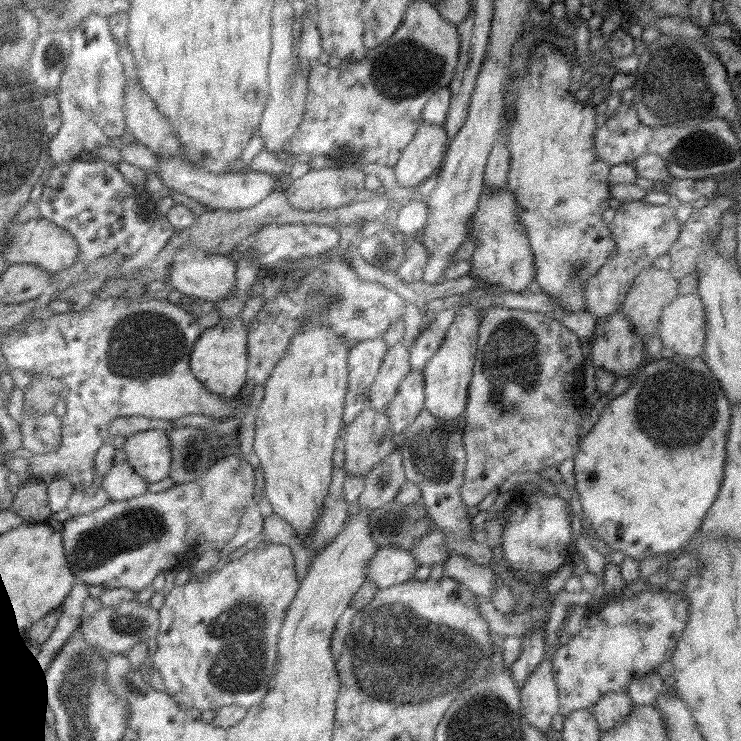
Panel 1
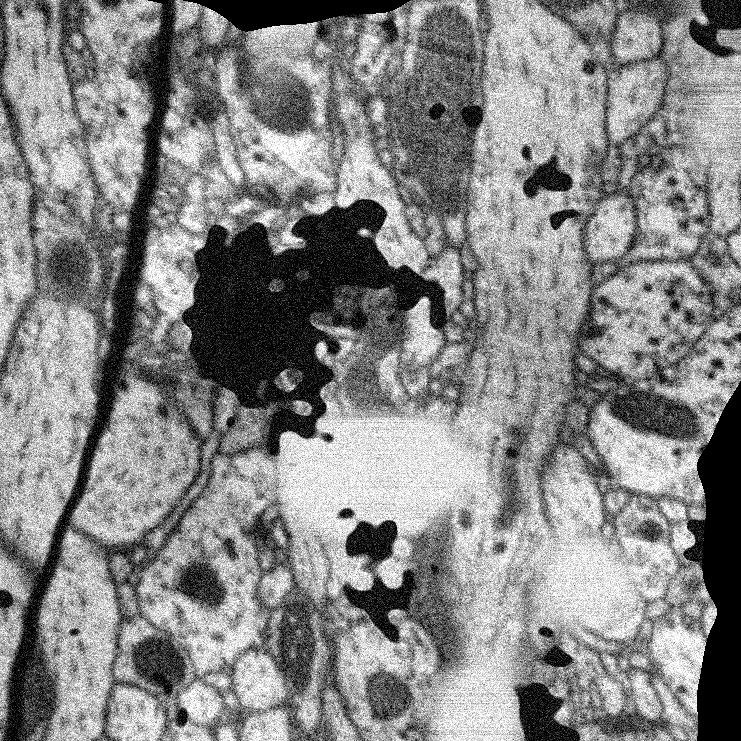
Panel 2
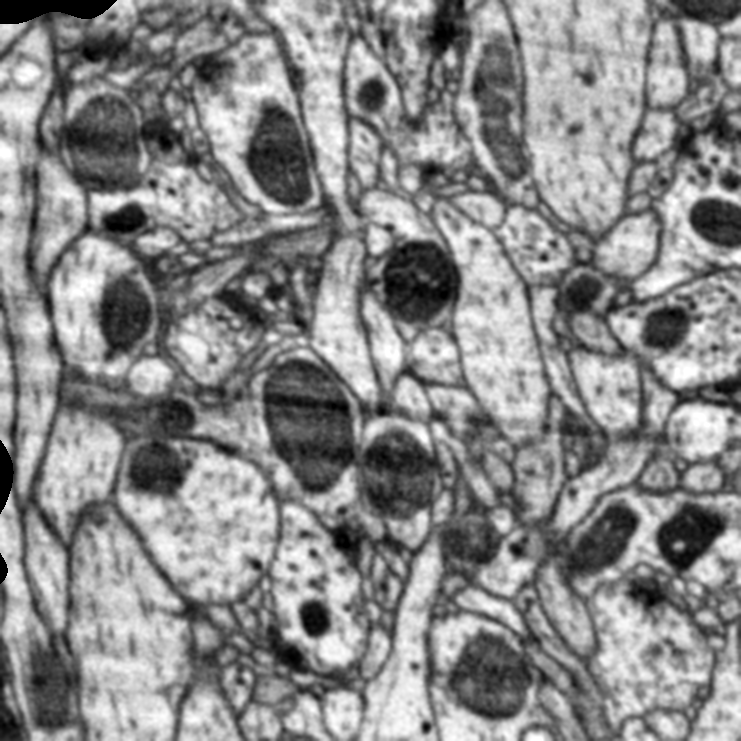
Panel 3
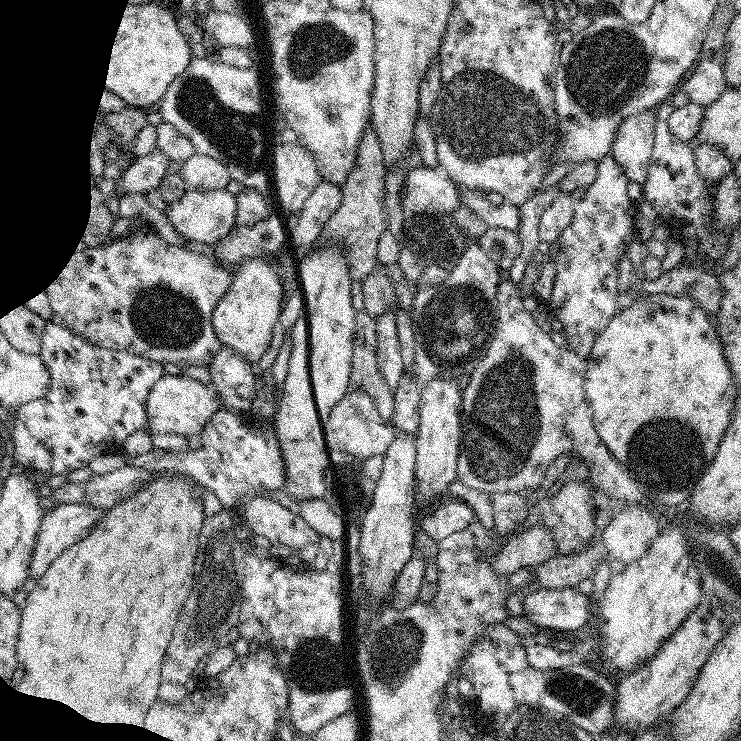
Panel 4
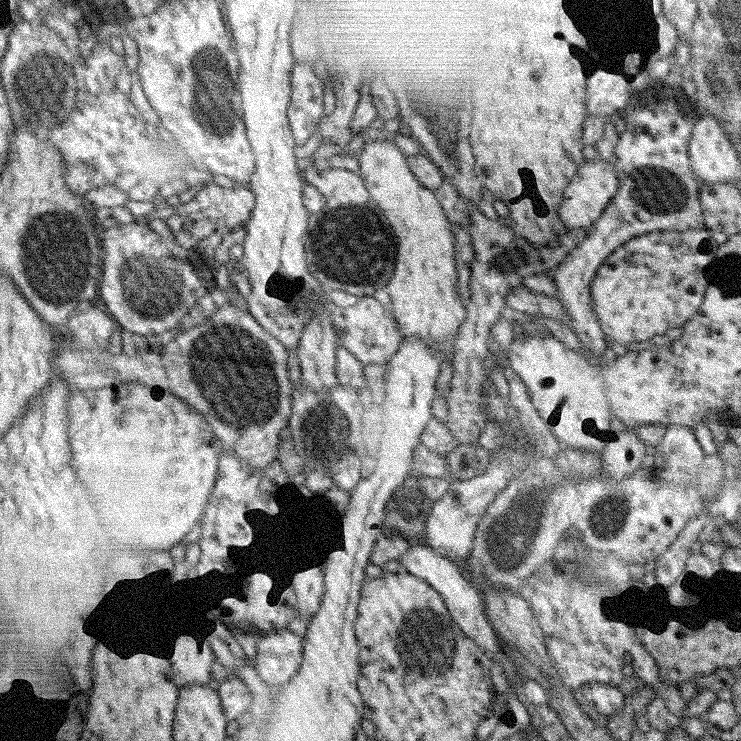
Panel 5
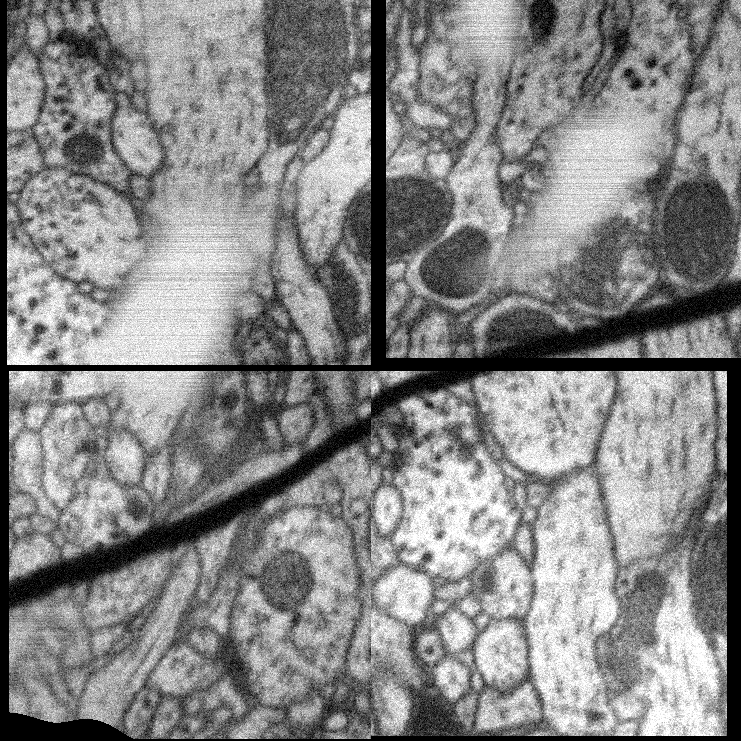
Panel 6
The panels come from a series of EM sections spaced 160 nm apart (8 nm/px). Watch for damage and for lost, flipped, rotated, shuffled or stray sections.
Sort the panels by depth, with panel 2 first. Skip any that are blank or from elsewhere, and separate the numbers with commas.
2, 6, 5, 3, 4, 1

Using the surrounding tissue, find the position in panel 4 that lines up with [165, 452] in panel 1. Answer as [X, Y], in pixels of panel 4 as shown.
[227, 221]

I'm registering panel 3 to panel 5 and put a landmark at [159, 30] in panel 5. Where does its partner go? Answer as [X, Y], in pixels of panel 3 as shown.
[220, 74]

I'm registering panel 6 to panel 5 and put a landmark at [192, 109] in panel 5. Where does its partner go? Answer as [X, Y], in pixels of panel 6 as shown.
[559, 75]

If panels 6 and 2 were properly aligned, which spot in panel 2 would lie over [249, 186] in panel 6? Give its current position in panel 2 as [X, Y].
[479, 268]

